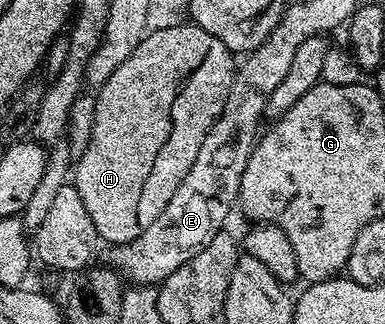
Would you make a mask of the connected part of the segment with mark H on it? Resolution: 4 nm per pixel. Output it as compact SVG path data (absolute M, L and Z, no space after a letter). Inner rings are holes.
M181 22L170 26L169 29L149 31L133 53L110 74L110 78L104 84L99 86L95 93L96 109L90 142L75 161L74 183L78 194L82 197L82 203L86 205L86 211L90 213L90 219L94 222L97 237L103 243L105 240L105 245L129 244L131 240L138 238L138 234L142 234L142 230L146 230L146 226L150 226L150 222L154 222L154 218L158 218L158 214L162 214L162 210L166 210L170 198L174 198L174 190L178 190L178 186L182 186L182 178L190 174L190 166L194 166L194 158L198 158L202 142L206 142L206 134L210 134L214 122L222 114L222 106L226 106L226 94L230 94L230 86L236 76L237 67L232 51L214 34L206 34L206 30L202 30L197 24Z

